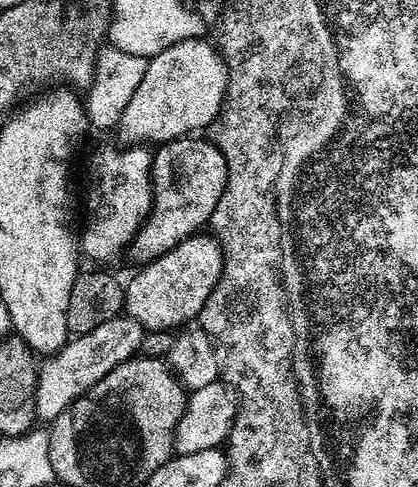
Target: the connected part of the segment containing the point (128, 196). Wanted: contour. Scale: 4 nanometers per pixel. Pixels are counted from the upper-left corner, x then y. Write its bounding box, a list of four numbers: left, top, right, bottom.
[80,144,154,266]

